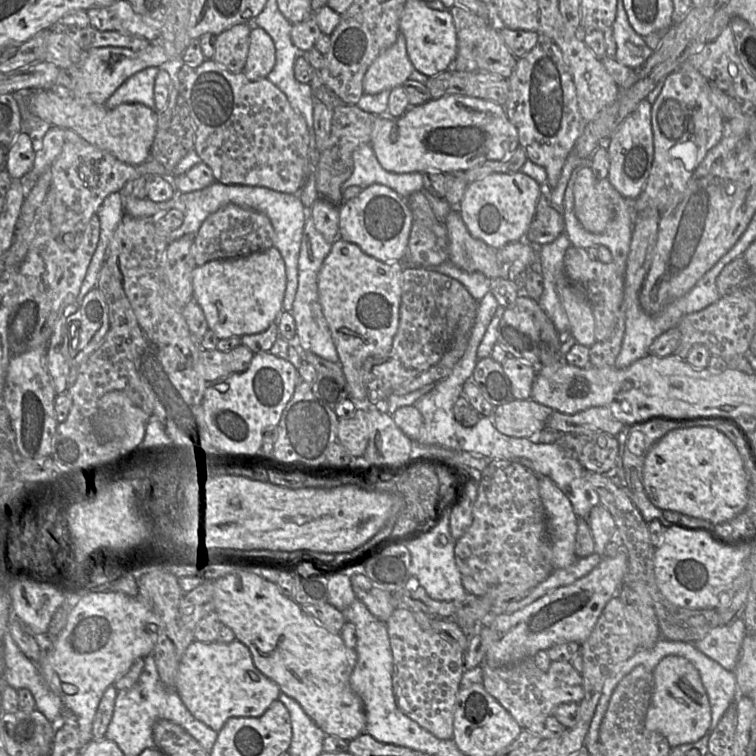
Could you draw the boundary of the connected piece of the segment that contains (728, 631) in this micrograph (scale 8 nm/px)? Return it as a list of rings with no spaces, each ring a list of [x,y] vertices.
[[[736,619],[726,626],[711,629],[705,637],[694,644],[707,657],[733,672],[745,636],[746,629],[743,620]]]

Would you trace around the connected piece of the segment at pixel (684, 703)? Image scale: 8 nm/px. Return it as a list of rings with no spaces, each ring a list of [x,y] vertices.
[[[668,655],[660,660],[652,674],[654,690],[645,718],[645,728],[663,735],[671,747],[703,738],[710,729],[712,715],[697,669],[684,657]]]

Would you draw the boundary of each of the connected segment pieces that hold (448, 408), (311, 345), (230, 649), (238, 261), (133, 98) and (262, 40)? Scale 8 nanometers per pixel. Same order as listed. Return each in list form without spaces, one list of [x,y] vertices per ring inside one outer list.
[[[488,292],[477,304],[477,312],[474,325],[469,334],[468,346],[451,373],[439,381],[435,388],[421,397],[415,402],[415,407],[421,413],[424,421],[422,426],[422,434],[416,441],[418,443],[426,442],[430,445],[438,445],[446,449],[465,451],[470,454],[480,454],[484,459],[488,460],[508,460],[520,462],[522,453],[518,453],[520,449],[537,448],[530,443],[529,438],[506,437],[495,427],[491,417],[481,416],[477,424],[473,427],[464,427],[457,422],[453,408],[456,399],[463,394],[463,385],[466,380],[472,377],[473,371],[479,361],[477,350],[486,333],[486,330],[495,315],[499,304],[493,296],[492,292]]]
[[[307,217],[298,258],[298,286],[290,314],[295,321],[296,343],[300,349],[304,352],[310,351],[327,361],[338,363],[339,357],[318,295],[318,273],[331,247],[332,243],[327,242],[316,230],[312,217]]]
[[[237,639],[231,643],[192,642],[181,659],[174,689],[190,713],[216,732],[229,718],[262,716],[282,693],[255,666],[249,648]]]
[[[273,246],[266,250],[228,259],[211,260],[197,265],[192,273],[193,296],[204,312],[208,328],[219,340],[265,331],[272,323],[278,322],[283,311],[286,290],[286,268],[279,250]]]
[[[149,67],[129,77],[107,100],[106,107],[113,109],[123,103],[140,103],[155,110],[154,85],[158,72],[158,67]]]
[[[252,26],[244,74],[252,81],[267,78],[275,63],[276,49],[272,38],[262,28]]]

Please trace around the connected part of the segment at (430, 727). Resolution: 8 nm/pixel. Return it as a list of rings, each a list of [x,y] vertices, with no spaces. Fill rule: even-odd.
[[[397,607],[385,624],[393,655],[393,692],[397,707],[435,737],[452,739],[456,696],[466,670],[464,651],[433,630],[423,629],[409,608]]]

